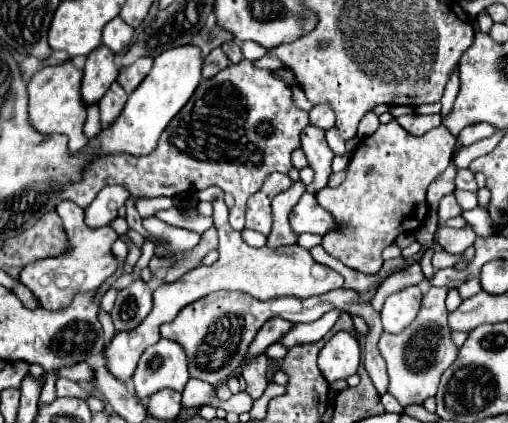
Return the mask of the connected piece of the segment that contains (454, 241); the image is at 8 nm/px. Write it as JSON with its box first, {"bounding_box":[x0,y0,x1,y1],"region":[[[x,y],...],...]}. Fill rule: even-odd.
{"bounding_box":[437,226,476,254],"region":[[[444,226],[439,230],[437,240],[442,248],[444,248],[444,252],[448,252],[448,254],[462,254],[468,246],[474,244],[476,234],[472,232],[470,226],[462,228],[462,230]]]}

